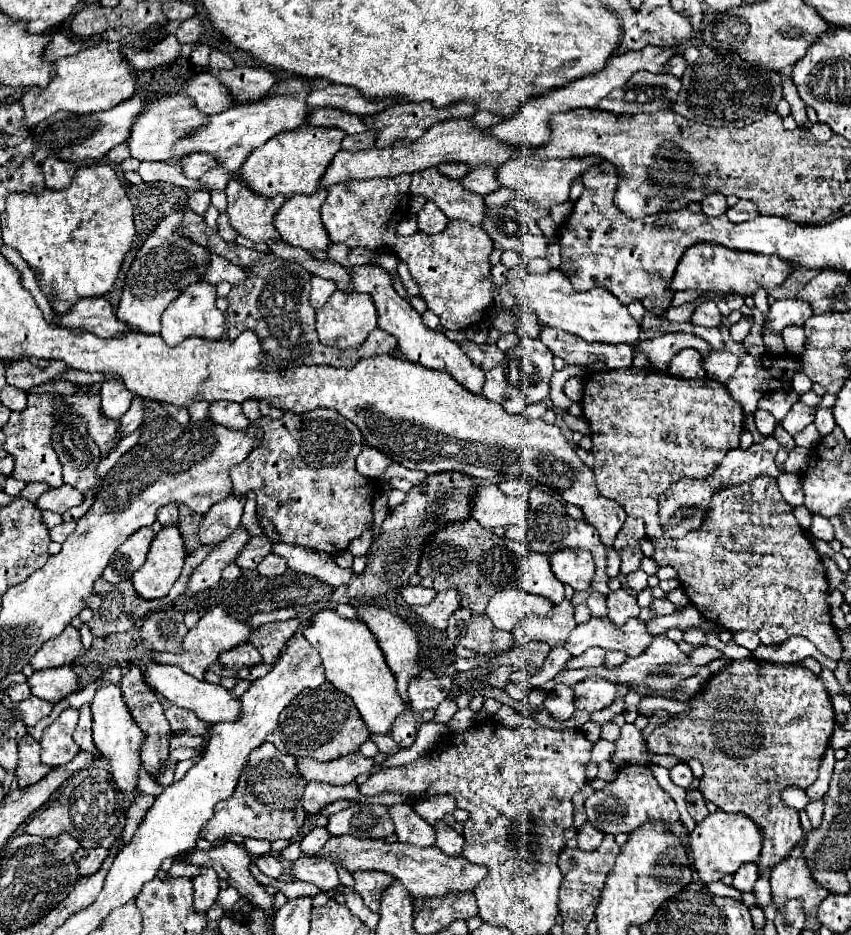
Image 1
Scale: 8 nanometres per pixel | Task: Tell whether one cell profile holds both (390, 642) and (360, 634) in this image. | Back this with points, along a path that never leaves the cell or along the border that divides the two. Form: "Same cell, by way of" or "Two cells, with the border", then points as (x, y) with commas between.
Two cells, with the border (358, 619), (365, 622), (369, 630), (376, 636), (379, 646), (385, 655), (385, 660), (397, 681), (397, 692), (403, 699), (403, 702), (409, 705)

